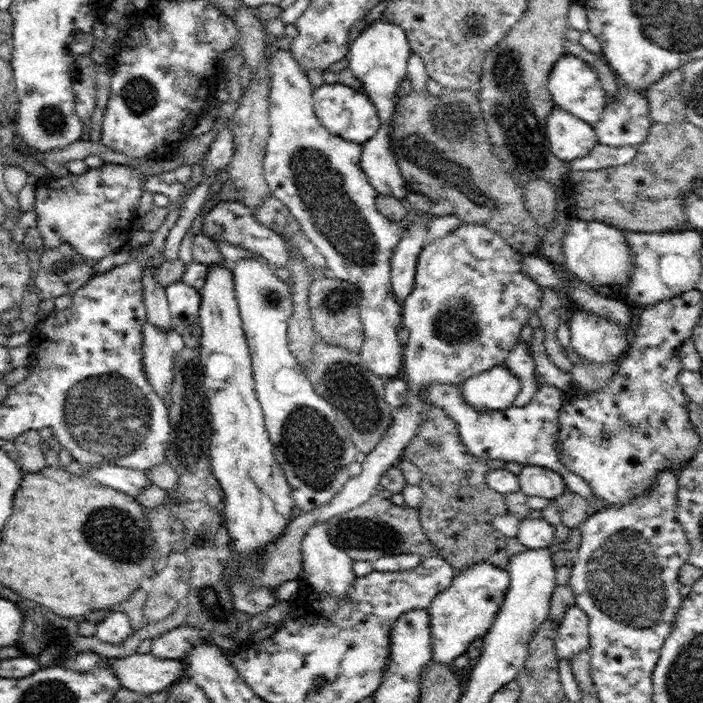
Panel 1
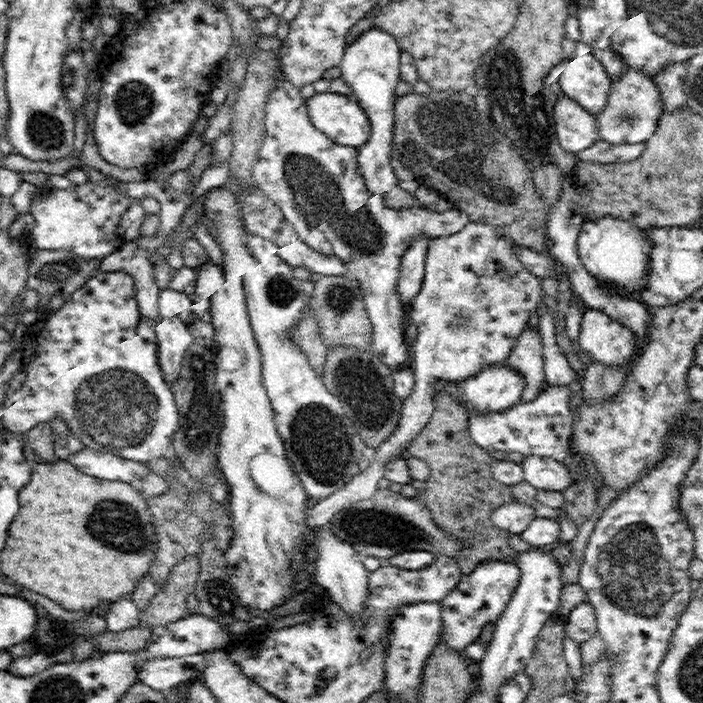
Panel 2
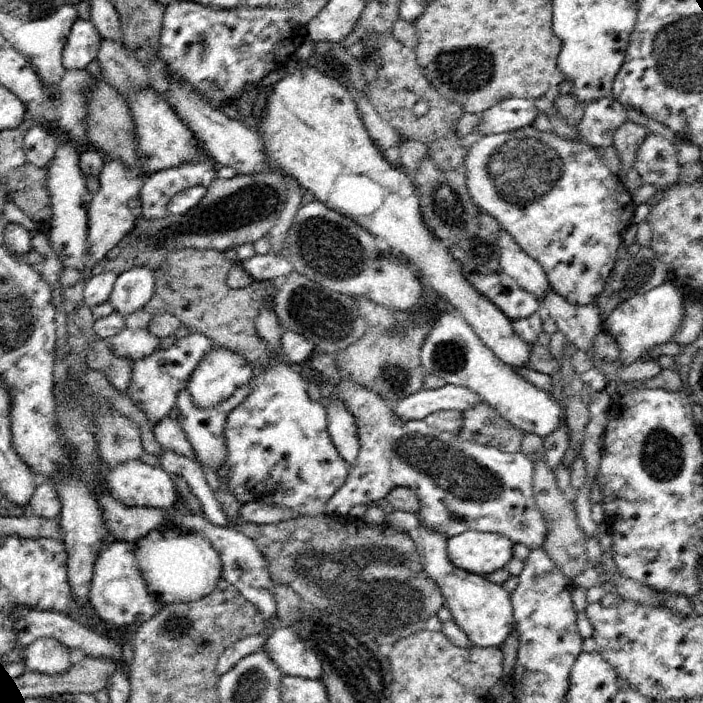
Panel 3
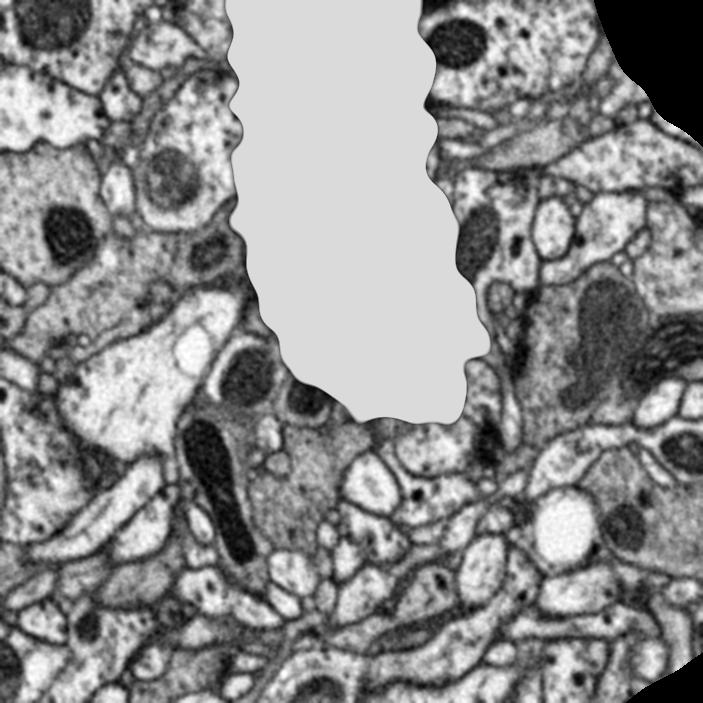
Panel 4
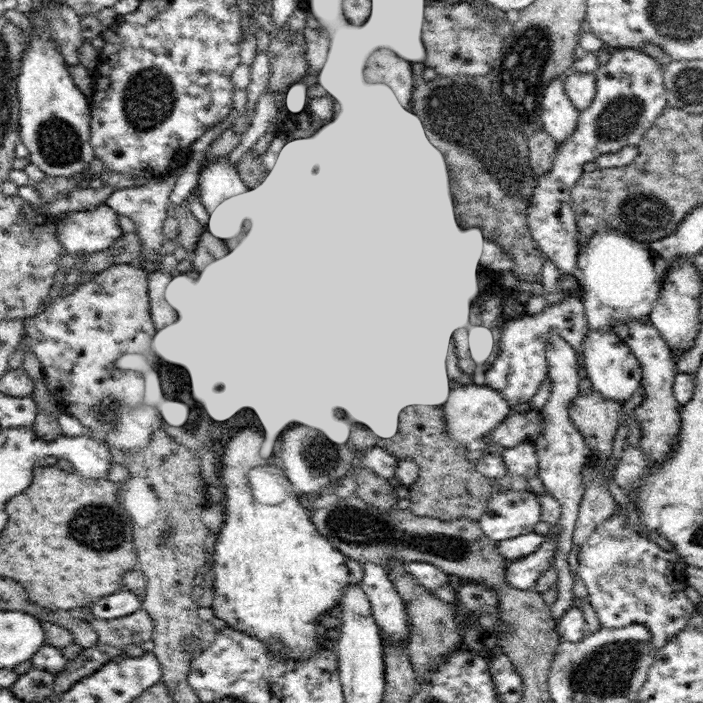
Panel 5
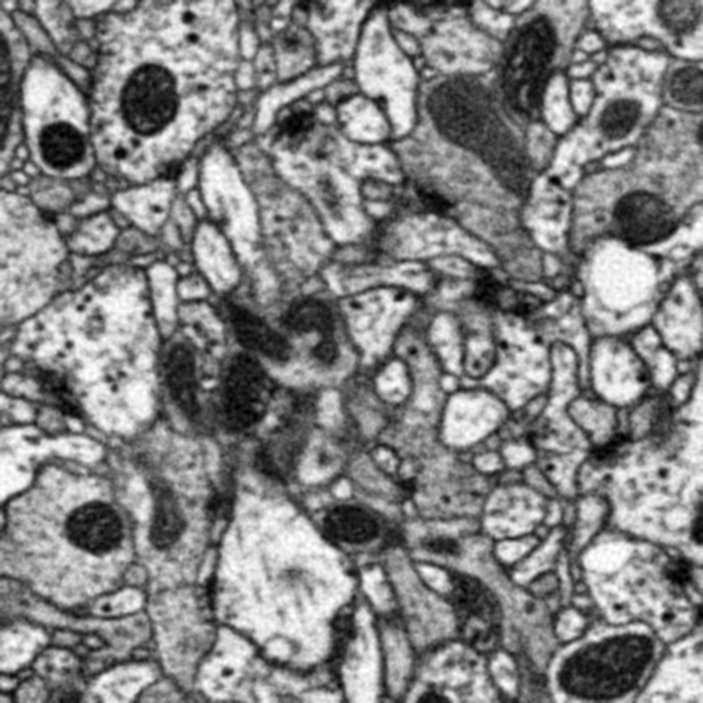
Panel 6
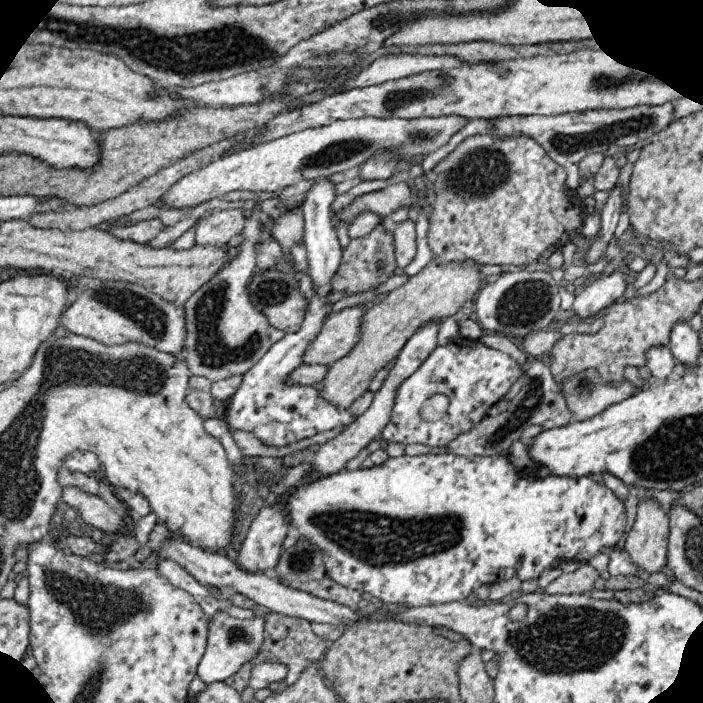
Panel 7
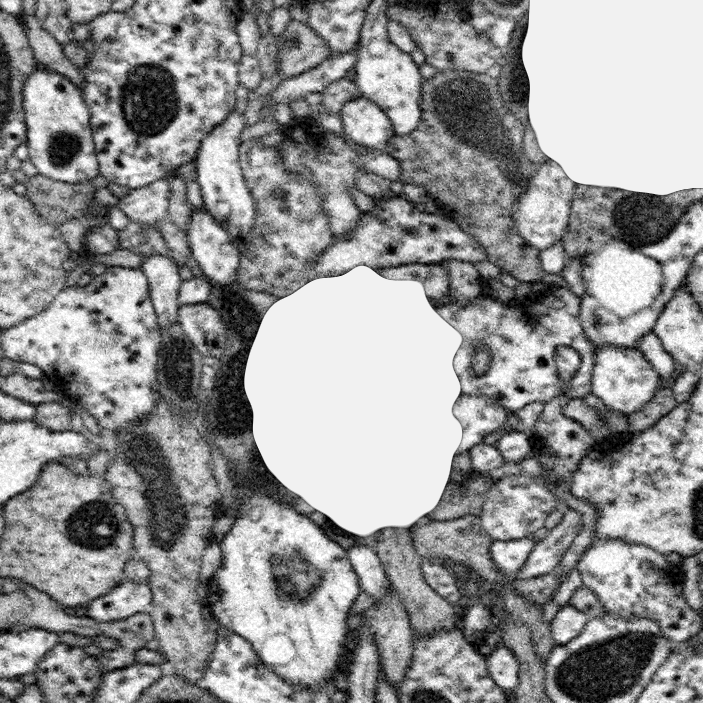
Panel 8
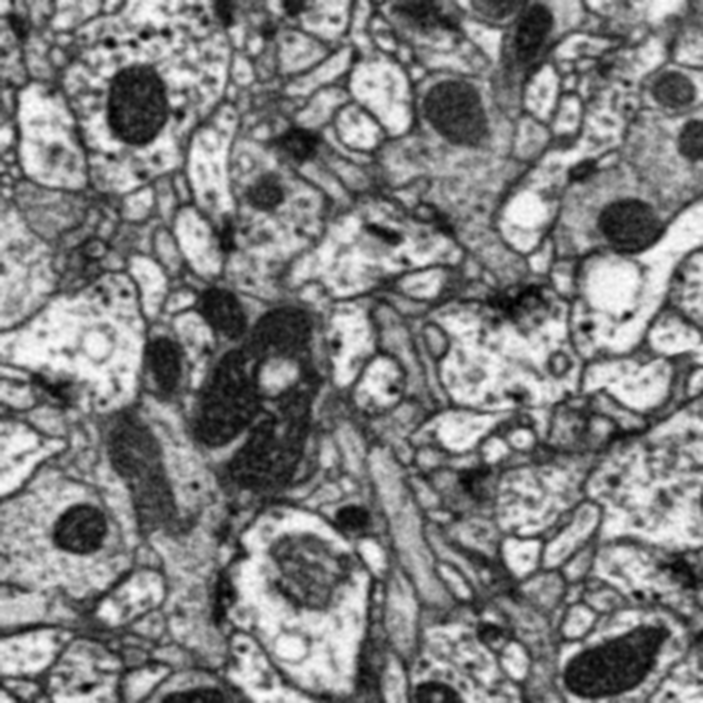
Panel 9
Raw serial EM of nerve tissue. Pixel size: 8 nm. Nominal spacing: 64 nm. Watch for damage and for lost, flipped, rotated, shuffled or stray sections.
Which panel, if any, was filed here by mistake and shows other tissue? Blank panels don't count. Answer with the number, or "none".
7

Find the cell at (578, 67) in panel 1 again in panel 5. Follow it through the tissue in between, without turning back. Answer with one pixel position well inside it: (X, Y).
(581, 87)

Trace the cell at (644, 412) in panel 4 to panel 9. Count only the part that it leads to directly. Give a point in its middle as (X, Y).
(543, 88)

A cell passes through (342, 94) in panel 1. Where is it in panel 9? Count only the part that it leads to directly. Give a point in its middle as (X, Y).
(357, 129)

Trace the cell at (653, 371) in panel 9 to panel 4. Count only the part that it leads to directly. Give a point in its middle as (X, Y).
(481, 574)

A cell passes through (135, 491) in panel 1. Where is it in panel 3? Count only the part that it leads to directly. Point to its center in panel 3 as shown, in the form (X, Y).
(512, 114)

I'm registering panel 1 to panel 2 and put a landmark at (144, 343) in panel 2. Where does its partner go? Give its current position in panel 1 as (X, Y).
(136, 349)

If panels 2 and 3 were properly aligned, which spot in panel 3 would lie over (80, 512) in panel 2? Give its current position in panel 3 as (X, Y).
(499, 62)

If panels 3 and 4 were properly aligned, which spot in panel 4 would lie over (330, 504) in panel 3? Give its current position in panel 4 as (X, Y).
(504, 373)

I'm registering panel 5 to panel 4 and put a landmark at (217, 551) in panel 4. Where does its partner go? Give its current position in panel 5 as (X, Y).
(448, 572)

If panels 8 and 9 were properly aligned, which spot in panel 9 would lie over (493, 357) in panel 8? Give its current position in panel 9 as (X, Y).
(482, 361)

